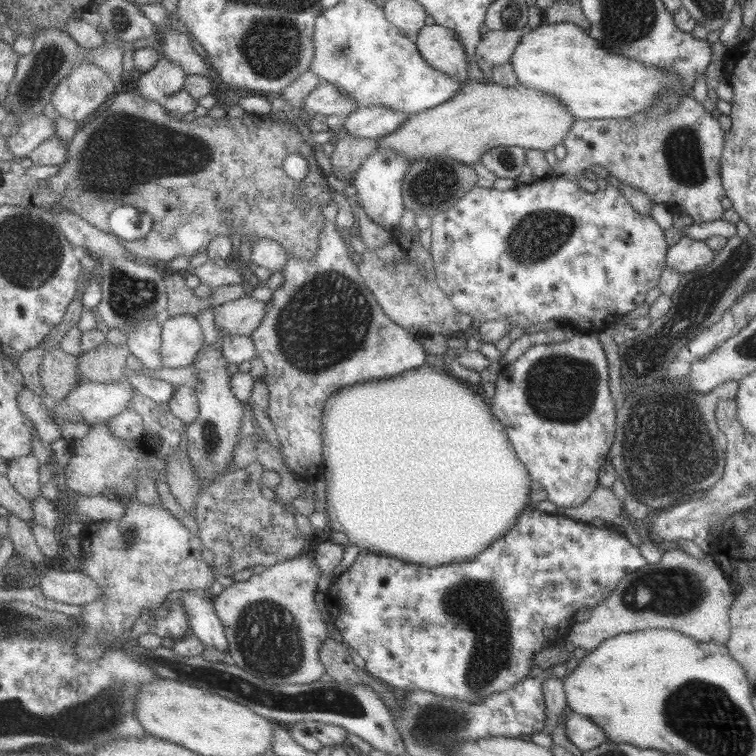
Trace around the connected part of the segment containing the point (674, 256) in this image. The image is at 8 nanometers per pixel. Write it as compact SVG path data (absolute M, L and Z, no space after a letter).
M682 235L677 243L667 247L665 267L681 274L690 273L706 266L714 254L705 241Z

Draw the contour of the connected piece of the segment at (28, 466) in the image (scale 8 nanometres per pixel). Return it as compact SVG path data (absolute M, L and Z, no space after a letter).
M31 453L12 458L7 461L7 468L6 477L28 501L33 502L42 495L40 483L42 465L37 456Z

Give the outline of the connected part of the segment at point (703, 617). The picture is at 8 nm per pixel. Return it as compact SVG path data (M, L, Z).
M667 550L661 552L661 560L655 564L647 564L633 573L626 574L616 584L601 605L591 608L588 619L581 623L573 622L564 640L572 642L575 647L591 652L606 638L617 636L619 633L643 631L649 628L665 628L677 630L697 642L714 642L724 645L730 635L729 605L733 603L735 592L730 588L730 581L720 570L718 565L706 554L697 560L681 550Z

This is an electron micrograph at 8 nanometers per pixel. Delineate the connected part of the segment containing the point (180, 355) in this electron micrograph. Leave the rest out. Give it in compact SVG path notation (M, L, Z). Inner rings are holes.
M194 314L165 317L162 332L162 359L165 367L188 367L194 364L205 347L204 326Z

